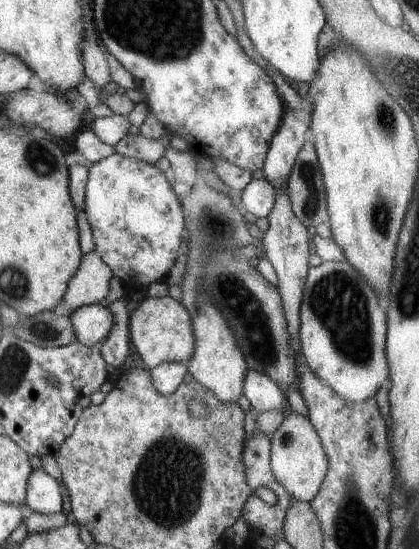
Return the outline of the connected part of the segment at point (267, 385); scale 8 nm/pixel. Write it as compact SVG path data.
M247 370L243 389L243 394L259 413L281 410L287 402L284 388L269 375L255 370Z

